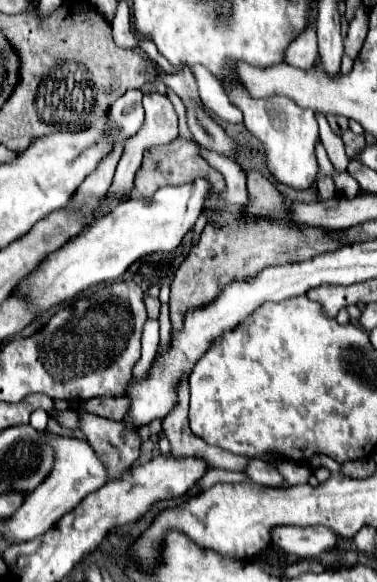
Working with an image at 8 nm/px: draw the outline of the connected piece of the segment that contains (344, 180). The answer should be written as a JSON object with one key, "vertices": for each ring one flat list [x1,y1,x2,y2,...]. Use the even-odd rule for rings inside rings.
{"vertices":[[336,173,334,175,334,183,336,183,336,187,338,187,342,197,350,197,352,199,352,197,356,197,360,193,358,181,348,173]]}

